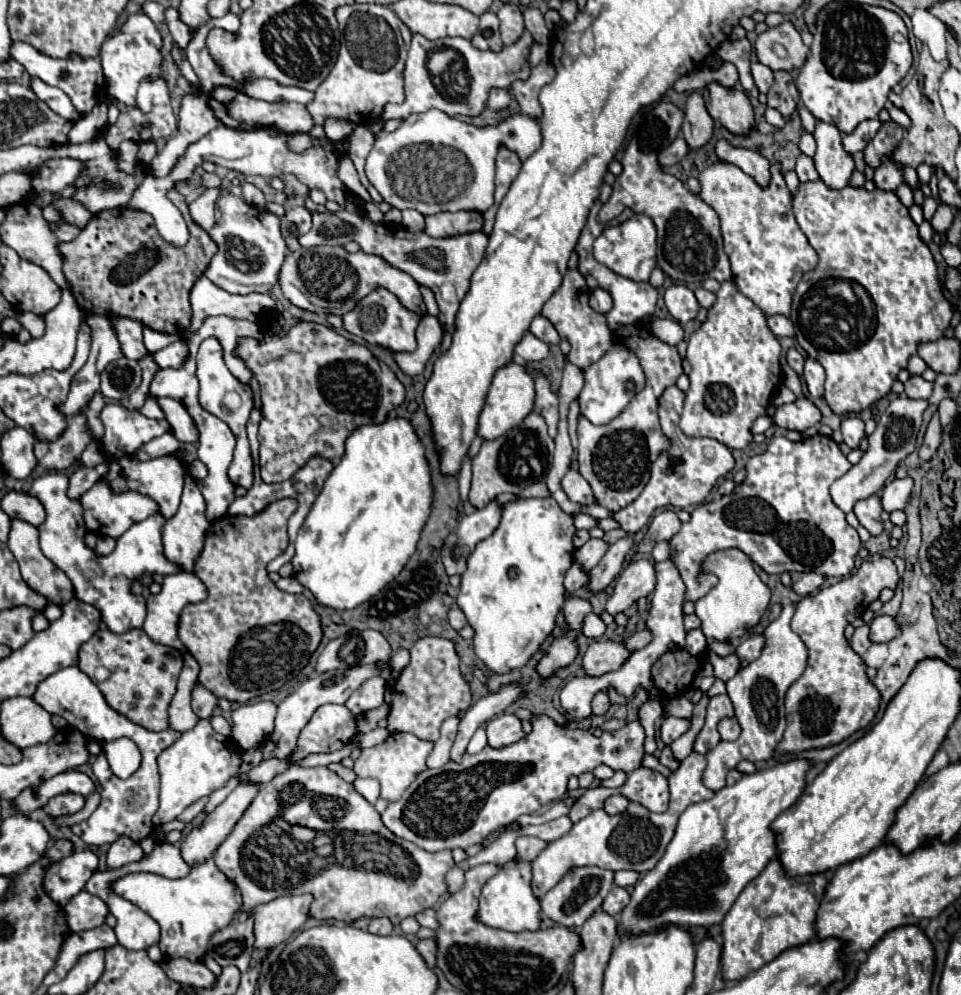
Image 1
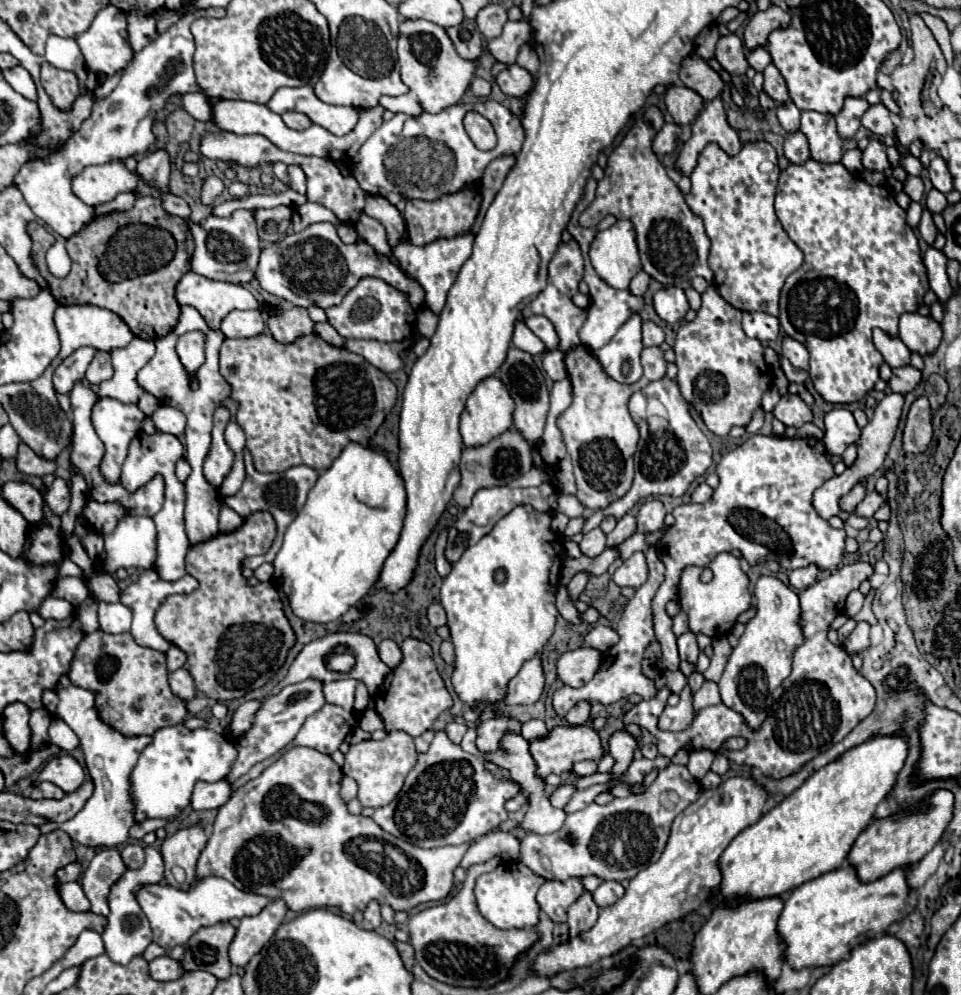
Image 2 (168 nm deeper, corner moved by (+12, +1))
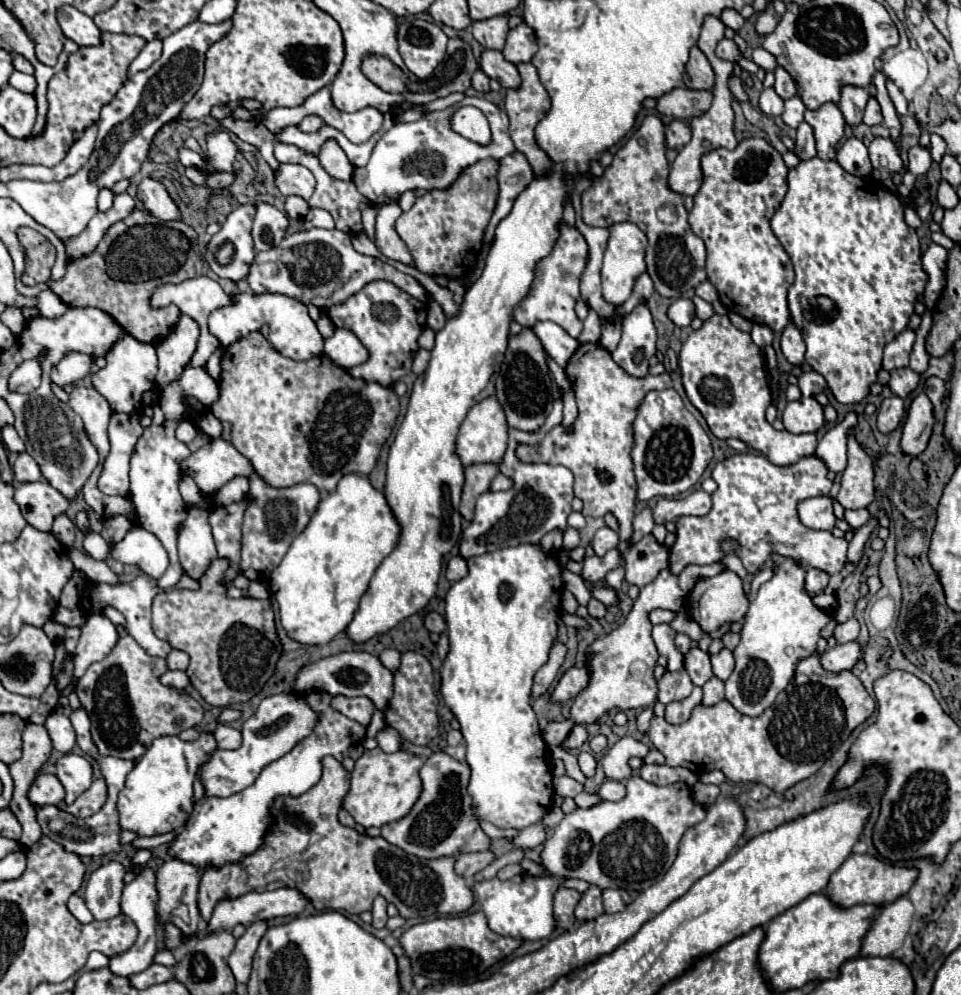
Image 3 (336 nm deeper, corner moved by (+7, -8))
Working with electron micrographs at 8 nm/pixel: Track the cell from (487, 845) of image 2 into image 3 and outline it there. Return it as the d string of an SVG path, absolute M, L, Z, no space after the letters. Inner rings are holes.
M491 850L485 852L473 852L473 854L461 854L457 858L455 870L457 874L461 874L463 878L471 878L475 872L483 870L485 866L489 866L495 860L495 854Z

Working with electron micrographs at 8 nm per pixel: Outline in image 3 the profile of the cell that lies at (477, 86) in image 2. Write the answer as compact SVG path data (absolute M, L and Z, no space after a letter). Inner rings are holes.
M477 70L477 72L473 74L471 86L473 86L477 92L481 92L481 94L487 94L487 92L491 90L491 88L489 88L489 78L487 78L481 70Z

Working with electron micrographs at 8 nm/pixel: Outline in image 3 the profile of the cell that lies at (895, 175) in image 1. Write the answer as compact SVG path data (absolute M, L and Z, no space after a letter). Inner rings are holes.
M873 138L873 142L869 144L869 158L873 168L879 172L895 174L903 170L903 160L891 138Z

